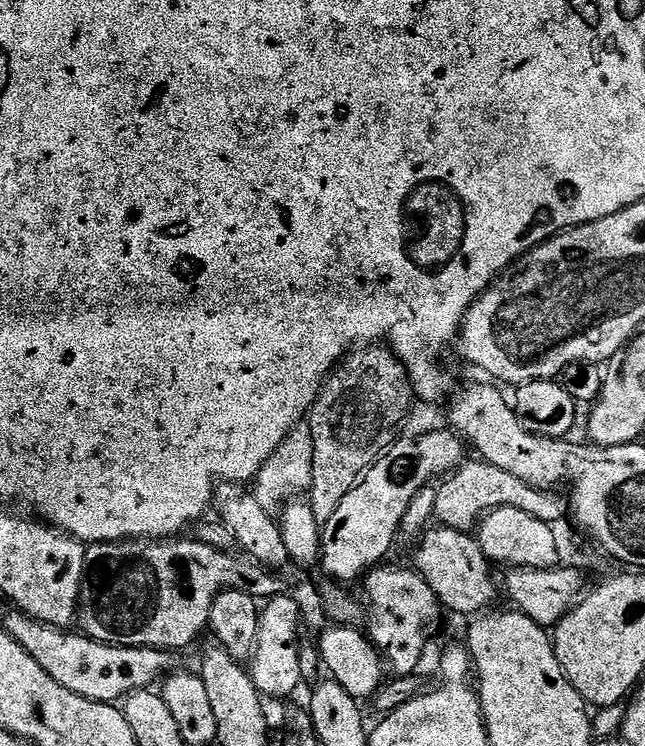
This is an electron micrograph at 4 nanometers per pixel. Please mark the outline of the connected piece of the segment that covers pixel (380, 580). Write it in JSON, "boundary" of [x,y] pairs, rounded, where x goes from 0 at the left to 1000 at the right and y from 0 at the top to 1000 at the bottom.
{"boundary":[[[584,759],[563,773],[567,806],[567,851],[589,874],[594,889],[609,895],[614,906],[637,906],[647,899],[664,857],[682,842],[685,811],[676,792],[643,760],[595,761]]]}

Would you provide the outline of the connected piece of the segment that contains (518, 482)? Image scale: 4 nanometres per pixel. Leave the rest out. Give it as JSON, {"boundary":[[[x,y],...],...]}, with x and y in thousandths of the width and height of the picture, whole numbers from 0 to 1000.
{"boundary":[[[732,614],[732,618],[729,617],[730,615],[715,621],[712,626],[687,645],[690,649],[684,647],[679,653],[679,670],[676,673],[673,692],[687,706],[702,708],[712,713],[726,713],[727,710],[736,709],[746,693],[761,686],[764,681],[802,681],[816,689],[828,689],[828,694],[834,694],[840,700],[847,700],[853,704],[860,704],[864,701],[862,697],[868,697],[873,692],[878,692],[876,672],[873,676],[873,673],[860,665],[860,658],[822,651],[816,646],[809,646],[809,641],[797,641],[797,635],[784,635],[784,630],[772,630],[772,625],[755,622],[747,615]]]}

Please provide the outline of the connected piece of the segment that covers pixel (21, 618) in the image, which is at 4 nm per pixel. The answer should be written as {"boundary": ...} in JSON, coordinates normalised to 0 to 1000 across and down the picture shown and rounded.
{"boundary":[[[19,818],[19,822],[8,828],[3,842],[19,851],[28,866],[40,871],[40,877],[47,877],[47,882],[53,882],[53,887],[59,887],[59,893],[65,893],[65,898],[71,898],[71,903],[78,903],[78,909],[84,909],[84,914],[102,920],[102,925],[115,925],[115,930],[127,936],[140,936],[160,944],[186,941],[203,928],[234,924],[242,910],[247,913],[259,908],[270,895],[265,873],[251,869],[192,869],[188,863],[160,863],[122,846],[78,839],[29,818]]]}

